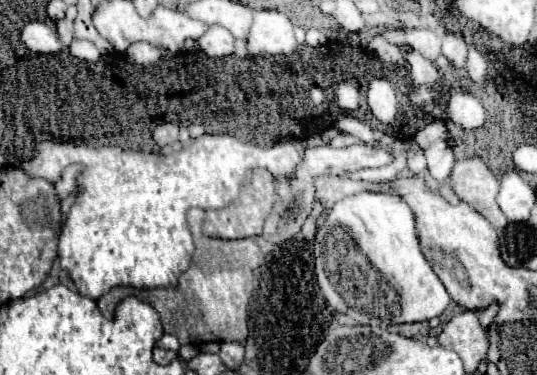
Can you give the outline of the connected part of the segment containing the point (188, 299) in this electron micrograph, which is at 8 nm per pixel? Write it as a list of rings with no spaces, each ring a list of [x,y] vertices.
[[[193,210],[189,216],[189,228],[197,242],[193,264],[181,274],[179,284],[175,288],[153,288],[153,290],[137,290],[131,286],[119,286],[109,290],[97,300],[99,310],[105,318],[113,318],[115,304],[127,294],[135,294],[137,298],[149,302],[159,316],[163,318],[163,330],[167,334],[177,336],[179,344],[207,344],[207,342],[245,342],[247,338],[247,304],[253,294],[255,272],[263,262],[263,254],[259,246],[251,240],[221,240],[207,238],[201,234],[203,212]]]

